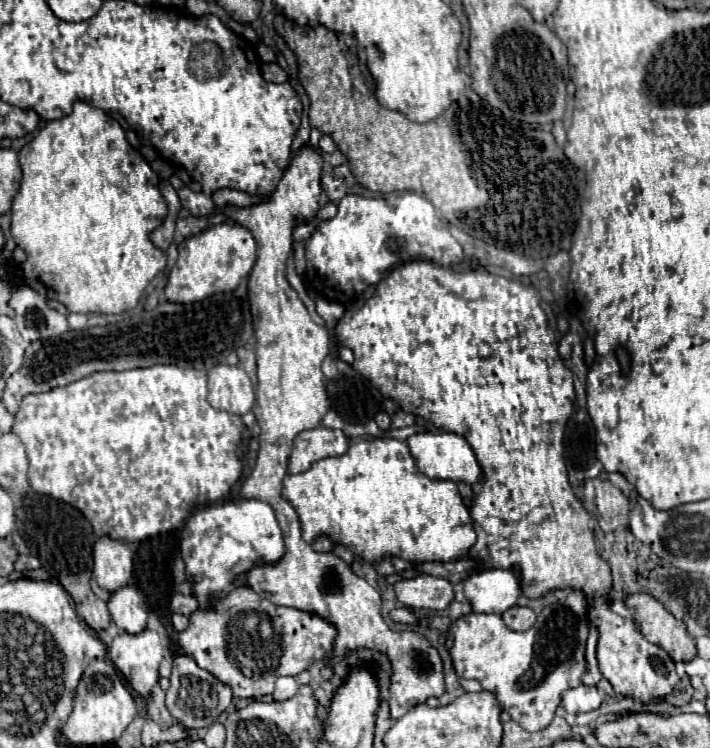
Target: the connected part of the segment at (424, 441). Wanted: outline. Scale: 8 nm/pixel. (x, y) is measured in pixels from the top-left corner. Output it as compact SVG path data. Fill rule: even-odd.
M420 432L420 434L412 434L406 440L410 454L414 456L418 470L430 478L444 478L444 480L454 480L454 482L466 482L466 484L474 484L476 480L482 478L480 466L476 462L476 456L470 448L470 444L458 436L458 434L450 434L450 432L442 432L442 434L430 434L430 432Z

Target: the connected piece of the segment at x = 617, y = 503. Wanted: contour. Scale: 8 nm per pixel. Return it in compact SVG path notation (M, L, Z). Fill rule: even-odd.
M586 480L584 482L584 506L586 510L598 518L598 524L604 532L612 532L618 526L628 528L628 498L612 486L608 480Z

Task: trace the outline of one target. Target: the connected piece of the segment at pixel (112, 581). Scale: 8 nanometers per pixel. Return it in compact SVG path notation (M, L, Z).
M100 538L94 546L94 570L100 588L116 592L132 580L132 550L126 542Z

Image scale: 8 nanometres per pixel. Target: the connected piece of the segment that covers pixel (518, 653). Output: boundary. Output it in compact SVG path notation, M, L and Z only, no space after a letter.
M570 592L566 600L556 602L548 608L544 608L538 614L536 624L526 630L526 632L514 632L508 630L506 624L498 614L470 614L460 618L452 628L450 628L450 638L454 640L454 646L450 650L456 674L466 680L478 680L486 692L492 692L502 706L506 714L514 722L518 722L524 730L536 732L546 728L552 718L556 708L560 706L560 696L566 688L578 686L582 672L586 672L586 658L584 658L584 648L586 648L586 638L588 638L588 598L584 592Z

